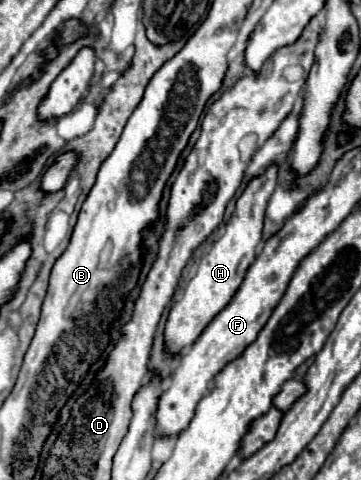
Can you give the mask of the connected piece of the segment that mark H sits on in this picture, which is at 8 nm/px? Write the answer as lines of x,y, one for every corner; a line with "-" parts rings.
272,165
262,177
256,177
248,183
246,191
236,201
236,211
232,215
232,221
226,225
226,233
218,237
210,253
200,259
196,275
188,281
182,299
172,305
164,327
164,349
170,355
178,355
184,347
194,345
194,341
202,335
208,323
230,303
230,299
236,295
238,287
242,285
244,275
250,269
250,263
254,263
258,255
258,247
262,241
264,209
266,209
266,201
270,199
276,187
276,173
278,167

